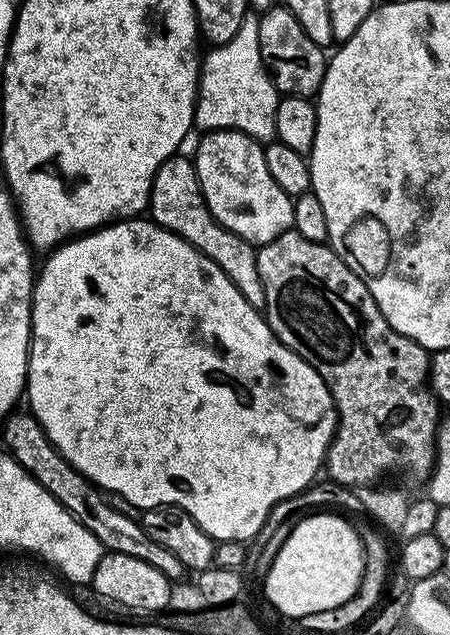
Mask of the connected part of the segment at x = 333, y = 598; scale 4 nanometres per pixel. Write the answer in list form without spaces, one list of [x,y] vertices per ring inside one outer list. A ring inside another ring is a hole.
[[[336,512],[314,513],[317,513],[314,517],[302,516],[302,521],[289,534],[284,534],[285,542],[274,555],[265,577],[265,597],[285,617],[303,619],[347,603],[355,595],[365,570],[367,554],[361,545],[360,532],[336,517]]]

